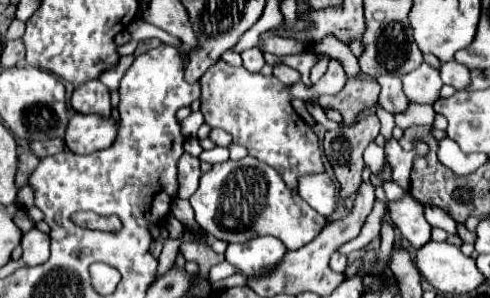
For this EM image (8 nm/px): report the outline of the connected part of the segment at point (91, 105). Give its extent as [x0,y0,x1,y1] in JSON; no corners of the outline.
[70,82,110,116]

